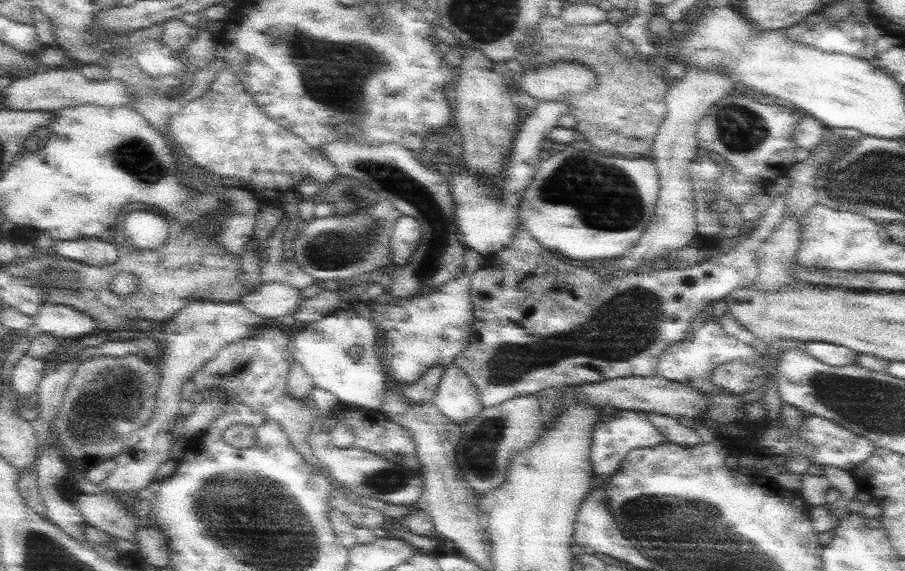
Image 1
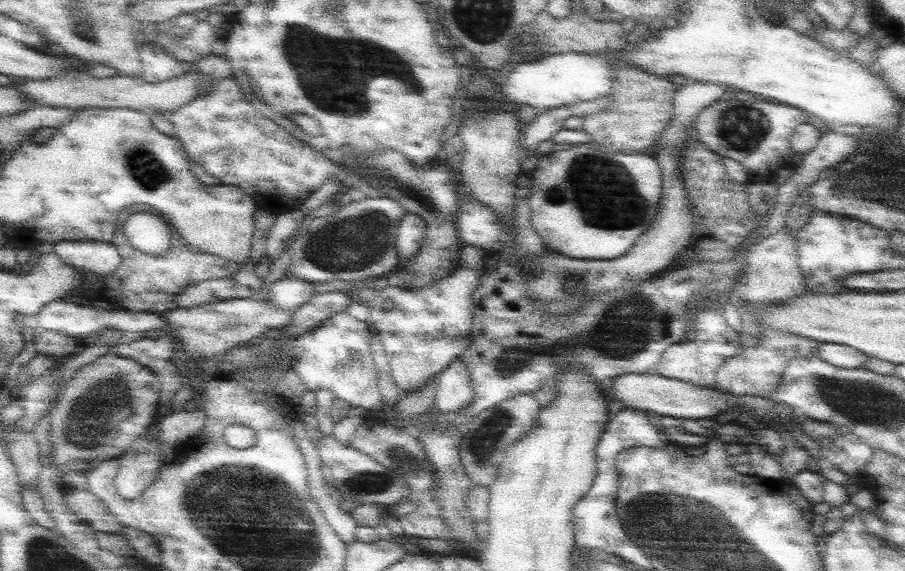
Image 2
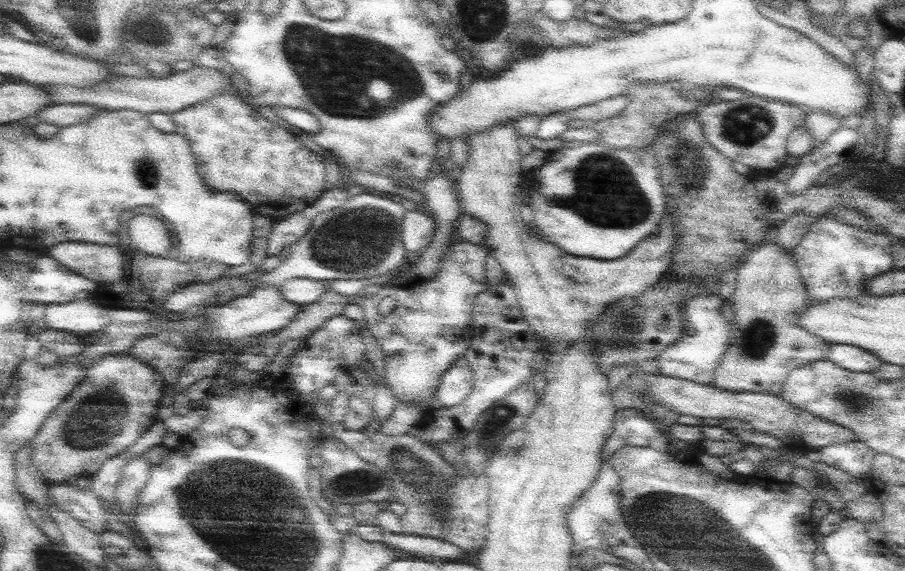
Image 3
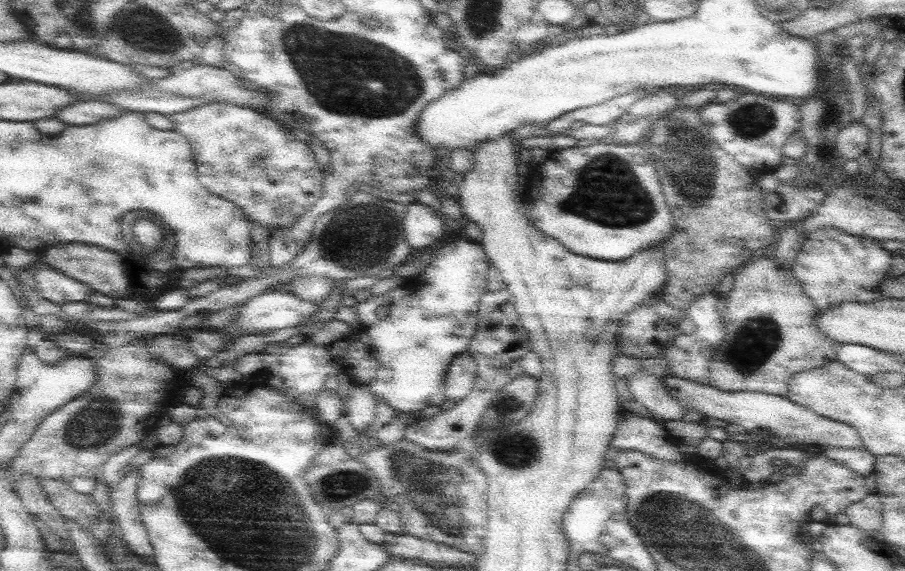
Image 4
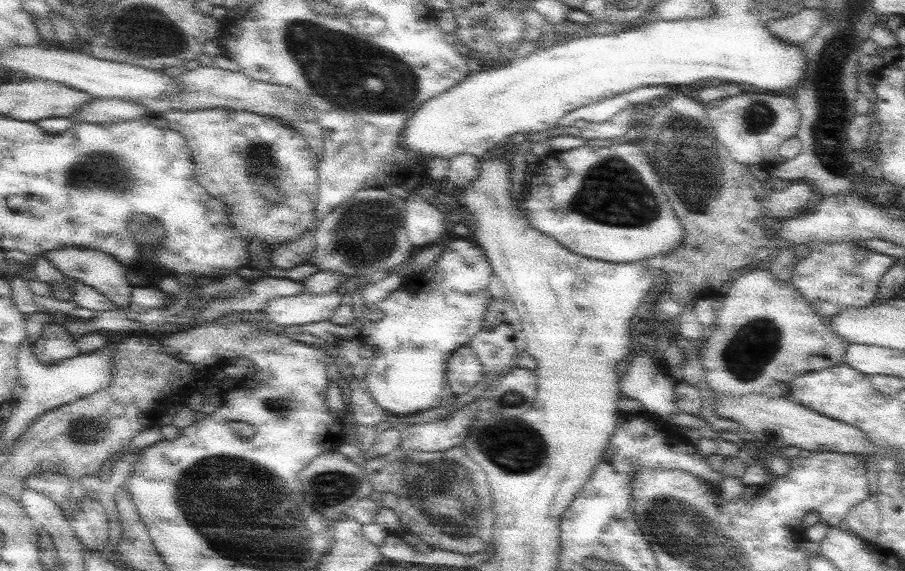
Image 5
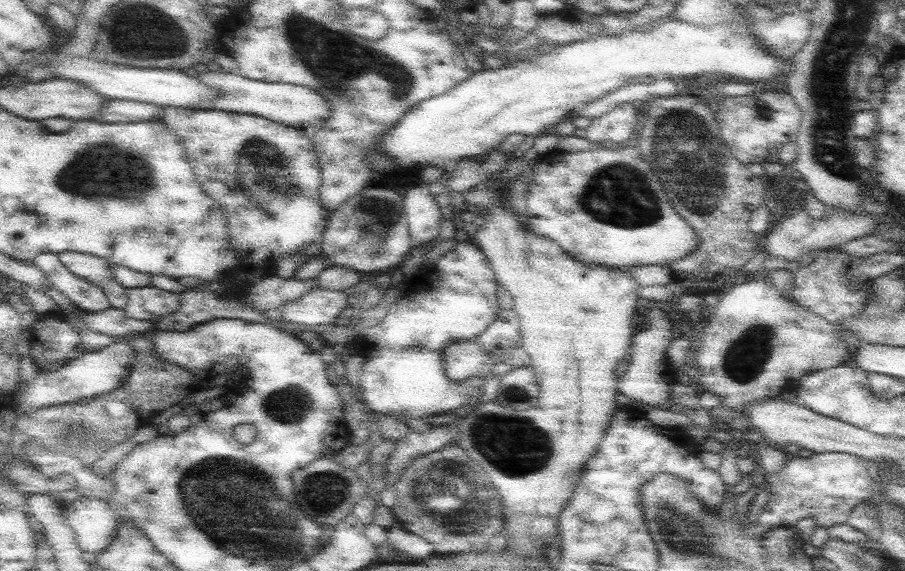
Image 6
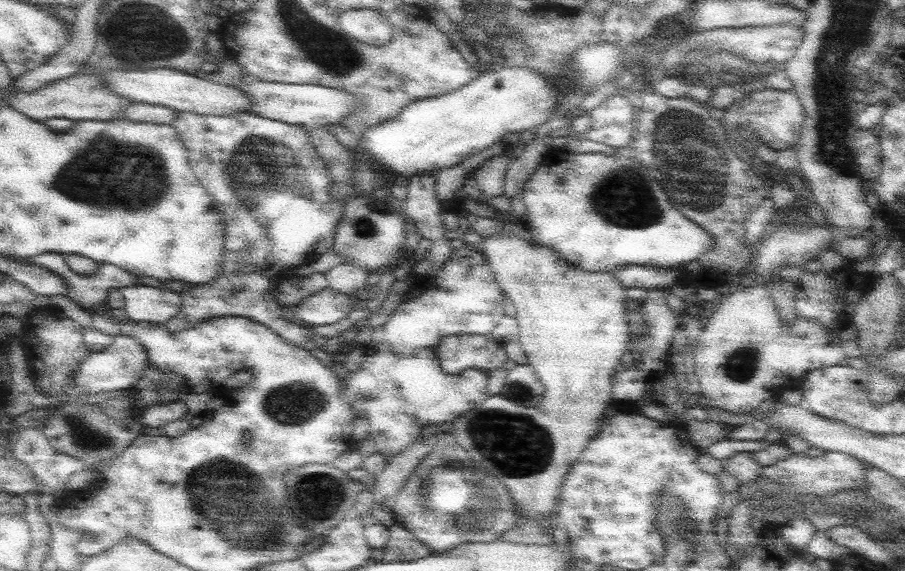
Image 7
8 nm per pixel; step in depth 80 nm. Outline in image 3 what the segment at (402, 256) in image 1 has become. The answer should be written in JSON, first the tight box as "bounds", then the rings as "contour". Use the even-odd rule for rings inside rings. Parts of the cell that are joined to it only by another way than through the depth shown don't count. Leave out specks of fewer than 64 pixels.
{"bounds":[401,208,436,259],"contour":[[[419,208],[406,212],[401,233],[404,250],[408,252],[410,259],[424,252],[430,245],[436,227],[434,218],[428,212]]]}

